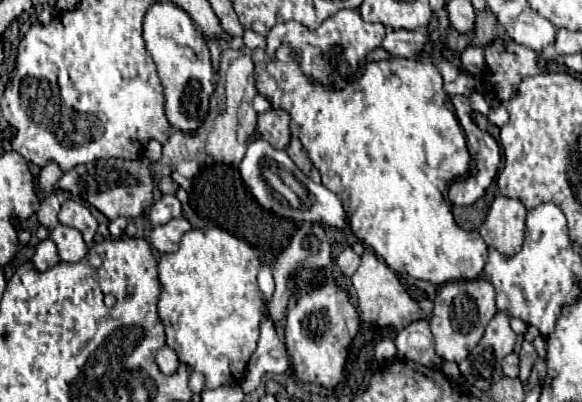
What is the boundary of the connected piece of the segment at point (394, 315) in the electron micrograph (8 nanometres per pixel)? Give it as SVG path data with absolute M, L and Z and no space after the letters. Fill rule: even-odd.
M367 251L361 259L359 269L353 275L353 287L357 291L359 297L359 309L363 313L363 317L379 327L407 327L413 321L429 321L433 315L433 301L423 299L423 301L415 301L405 287L401 285L399 277L395 275L395 271L391 271L383 259L379 259L375 253Z

